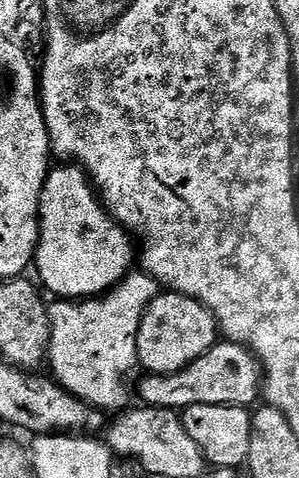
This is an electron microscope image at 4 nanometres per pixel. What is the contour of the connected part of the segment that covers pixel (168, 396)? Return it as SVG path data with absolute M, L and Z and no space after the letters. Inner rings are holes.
M218 341L199 360L174 374L145 374L141 382L141 402L159 410L186 410L191 404L223 404L253 408L263 394L261 361L248 346Z

